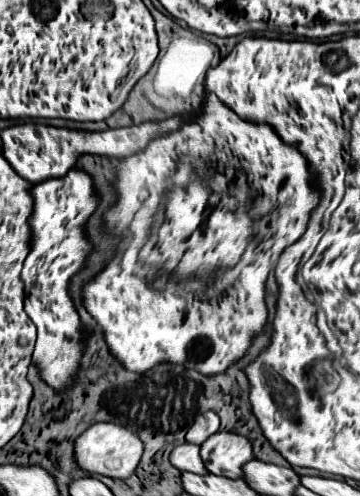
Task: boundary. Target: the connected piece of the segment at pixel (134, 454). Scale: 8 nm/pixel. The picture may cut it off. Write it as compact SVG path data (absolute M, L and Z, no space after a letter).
M97 422L89 430L85 430L75 442L75 458L79 460L79 466L83 470L111 478L129 478L139 464L143 450L145 444L139 440L139 436L115 422Z

